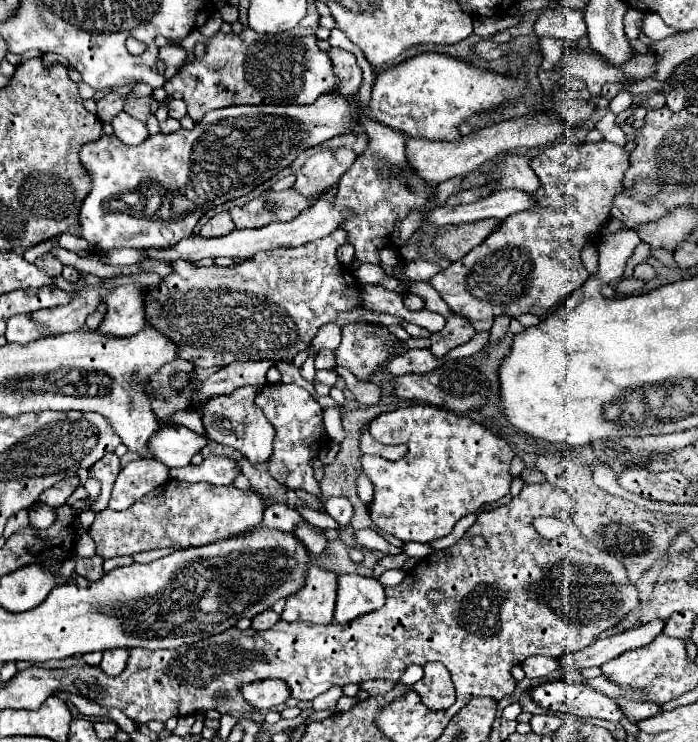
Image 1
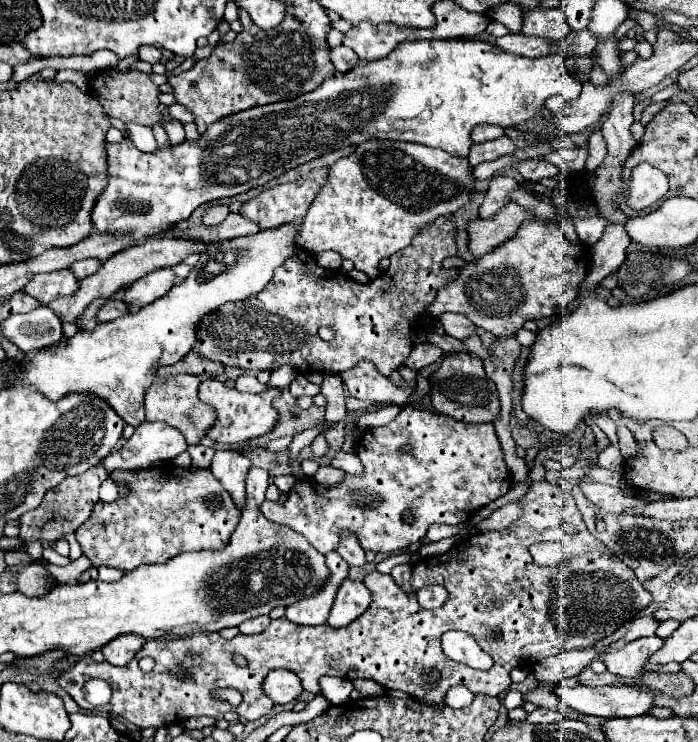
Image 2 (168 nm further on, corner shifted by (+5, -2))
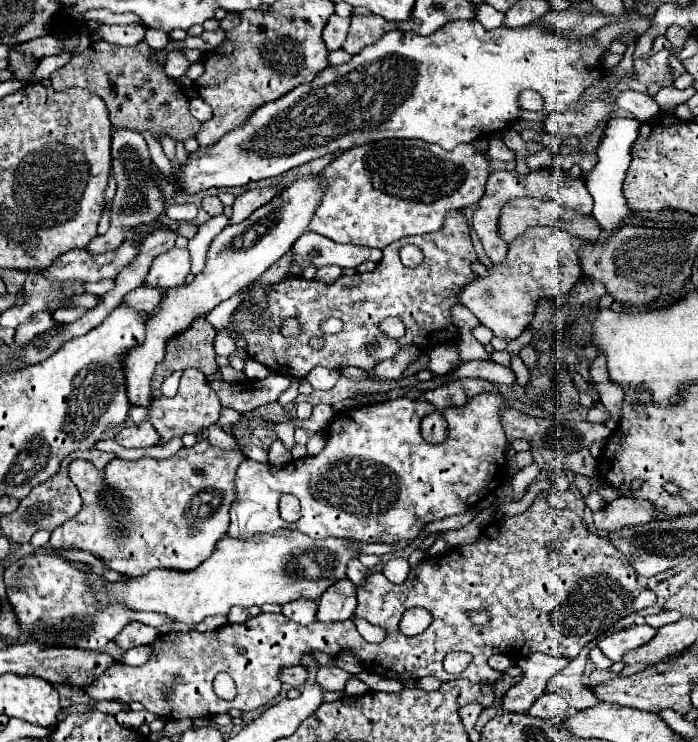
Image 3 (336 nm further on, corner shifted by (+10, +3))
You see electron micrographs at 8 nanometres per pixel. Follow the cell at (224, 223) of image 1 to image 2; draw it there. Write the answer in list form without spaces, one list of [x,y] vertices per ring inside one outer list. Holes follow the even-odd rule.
[[[211,205],[203,213],[203,223],[205,225],[219,225],[227,215],[229,215],[229,207],[227,205]]]

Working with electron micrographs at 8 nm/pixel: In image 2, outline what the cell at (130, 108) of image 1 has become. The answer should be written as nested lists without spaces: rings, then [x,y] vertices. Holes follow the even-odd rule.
[[[103,69],[97,71],[87,87],[89,95],[93,95],[105,109],[109,117],[117,117],[123,123],[139,123],[139,125],[157,125],[165,119],[171,119],[169,113],[159,113],[159,87],[151,81],[147,73],[141,73],[137,69],[131,71],[115,71],[115,69]]]

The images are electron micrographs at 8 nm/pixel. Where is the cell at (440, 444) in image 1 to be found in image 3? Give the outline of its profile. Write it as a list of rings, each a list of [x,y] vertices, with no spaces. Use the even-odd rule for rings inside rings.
[[[478,394],[462,408],[444,408],[442,414],[448,422],[448,436],[442,444],[430,444],[420,434],[420,422],[424,416],[436,412],[430,402],[396,398],[382,404],[360,406],[354,410],[342,410],[336,414],[326,432],[326,446],[318,456],[306,456],[292,460],[280,470],[272,470],[270,464],[260,464],[250,458],[236,470],[236,494],[230,506],[228,536],[248,538],[256,532],[274,532],[280,528],[300,530],[310,538],[348,538],[356,542],[380,542],[396,544],[414,540],[420,530],[438,518],[462,514],[476,506],[488,494],[506,482],[506,436],[500,426],[500,406],[506,402],[502,394]],[[280,492],[294,494],[300,500],[302,512],[296,522],[286,522],[278,512]]]

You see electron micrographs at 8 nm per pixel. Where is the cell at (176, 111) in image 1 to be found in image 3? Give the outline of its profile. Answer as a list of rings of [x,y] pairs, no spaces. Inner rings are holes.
[[[192,98],[192,100],[190,100],[190,114],[192,114],[196,120],[206,122],[206,120],[212,116],[212,110],[210,110],[210,106],[208,106],[204,100]]]

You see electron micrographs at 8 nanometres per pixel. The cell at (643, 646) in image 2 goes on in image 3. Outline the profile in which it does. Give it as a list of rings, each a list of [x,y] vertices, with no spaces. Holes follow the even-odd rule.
[[[644,624],[644,626],[632,626],[632,628],[614,632],[608,638],[600,640],[598,642],[598,648],[612,662],[622,662],[622,658],[624,658],[624,654],[628,650],[634,650],[634,648],[644,646],[652,636],[656,636],[656,630],[652,626],[648,626],[648,624]]]

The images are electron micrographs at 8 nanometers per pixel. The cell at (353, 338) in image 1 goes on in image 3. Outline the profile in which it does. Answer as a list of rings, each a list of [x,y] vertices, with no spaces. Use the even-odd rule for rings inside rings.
[[[450,210],[440,230],[432,234],[400,238],[400,242],[392,242],[390,246],[386,246],[384,256],[374,272],[340,276],[334,284],[320,284],[302,276],[278,282],[276,286],[272,286],[272,290],[266,292],[266,306],[262,308],[262,314],[256,316],[248,310],[250,306],[254,306],[254,302],[244,302],[232,314],[228,334],[232,340],[244,338],[248,356],[278,374],[304,378],[316,366],[332,370],[358,366],[368,370],[368,366],[376,366],[376,362],[394,358],[398,348],[404,344],[418,344],[420,348],[428,350],[432,346],[458,340],[458,328],[452,324],[450,308],[458,304],[456,292],[460,290],[460,286],[464,288],[474,280],[474,272],[470,270],[472,262],[476,262],[476,252],[470,242],[468,222],[460,210]],[[404,244],[414,244],[422,250],[422,264],[418,264],[416,268],[408,268],[400,262],[398,250]],[[328,316],[336,316],[344,322],[342,332],[324,334],[320,330],[320,322]],[[388,316],[396,316],[404,322],[406,334],[400,340],[384,338],[378,330],[378,324]],[[288,318],[296,318],[300,322],[298,336],[282,336],[280,328]],[[316,336],[324,340],[324,346],[320,350],[314,350],[310,346],[310,340]]]

